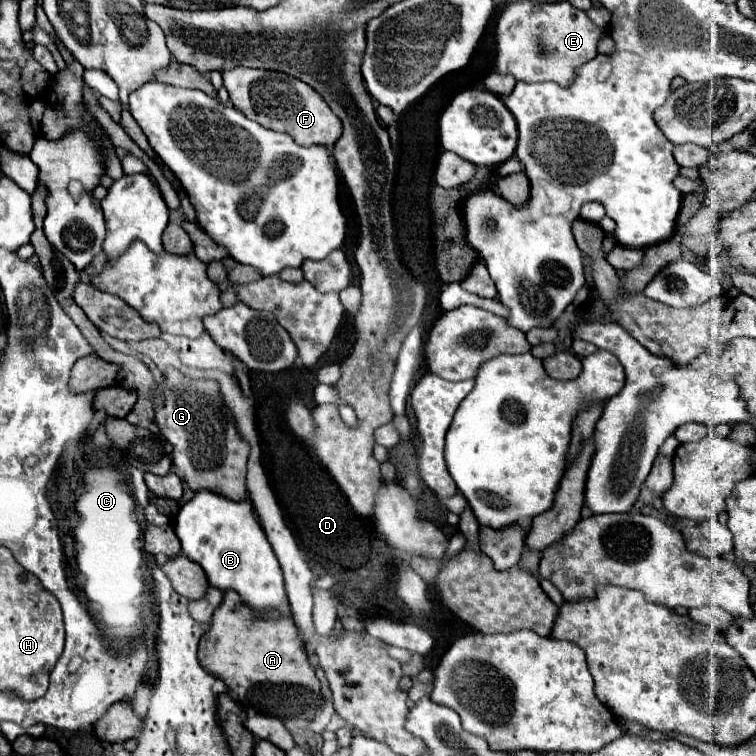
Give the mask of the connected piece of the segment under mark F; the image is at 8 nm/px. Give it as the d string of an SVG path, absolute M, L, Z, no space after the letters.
M236 66L232 70L224 70L222 78L234 108L238 108L244 116L252 118L264 128L272 128L276 132L284 132L292 136L292 140L300 146L316 144L316 146L332 148L342 134L342 122L328 108L324 98L312 86L304 84L302 80L290 74Z

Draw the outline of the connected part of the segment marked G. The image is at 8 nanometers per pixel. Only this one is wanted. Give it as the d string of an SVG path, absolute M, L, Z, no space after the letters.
M170 370L164 378L160 378L158 388L164 400L156 400L156 422L160 426L162 436L174 446L172 450L172 466L182 472L182 480L194 490L208 490L220 494L228 500L242 502L244 494L244 478L246 478L246 460L248 460L248 444L238 436L234 418L228 408L224 408L224 400L220 398L216 382L210 380L190 380L176 370Z

